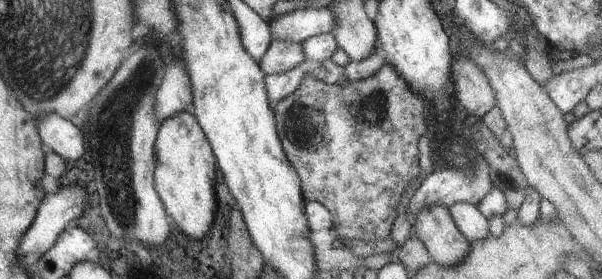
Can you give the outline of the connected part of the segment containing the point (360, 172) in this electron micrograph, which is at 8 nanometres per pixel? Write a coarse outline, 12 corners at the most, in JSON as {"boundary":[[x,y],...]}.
{"boundary":[[387,62],[272,104],[303,198],[389,237],[425,100]]}

